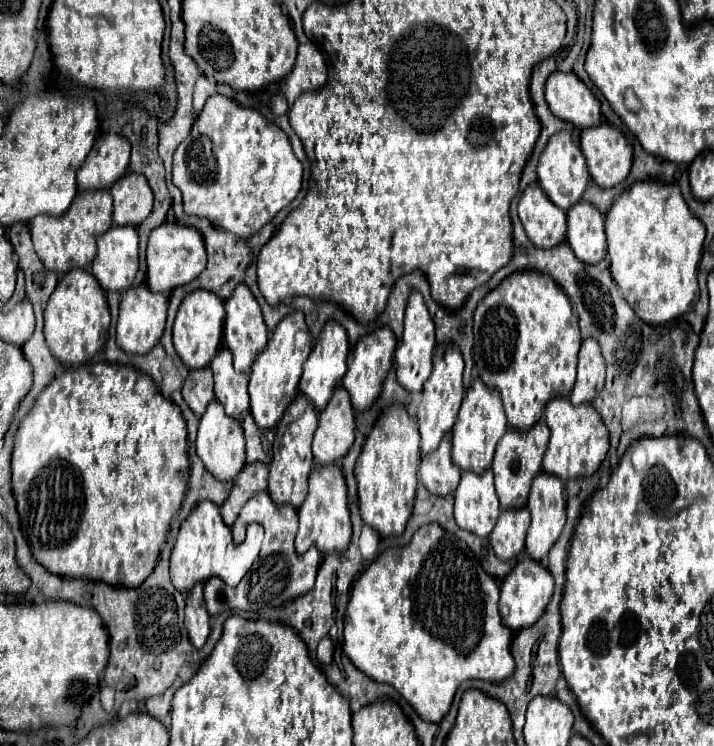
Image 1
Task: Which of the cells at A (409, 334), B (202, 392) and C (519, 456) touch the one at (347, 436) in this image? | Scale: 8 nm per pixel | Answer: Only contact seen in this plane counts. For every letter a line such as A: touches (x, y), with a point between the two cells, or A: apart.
A: apart
B: apart
C: apart

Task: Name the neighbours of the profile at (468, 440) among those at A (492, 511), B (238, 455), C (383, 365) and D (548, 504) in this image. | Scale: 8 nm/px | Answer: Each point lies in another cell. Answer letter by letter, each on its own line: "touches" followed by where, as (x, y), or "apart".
A: touches (476, 472)
B: apart
C: apart
D: apart

